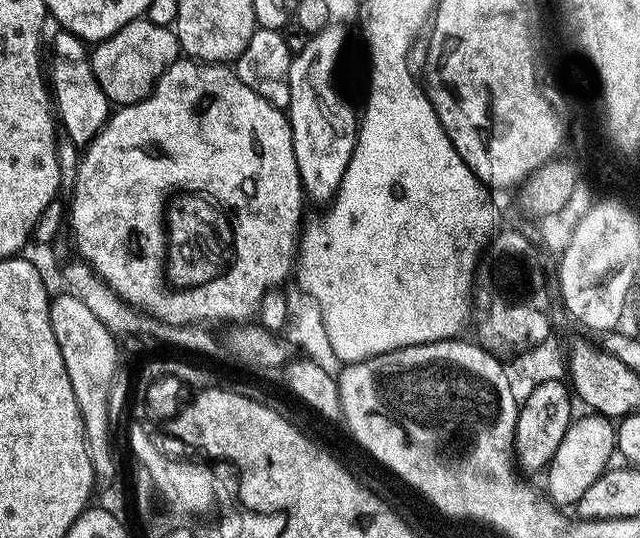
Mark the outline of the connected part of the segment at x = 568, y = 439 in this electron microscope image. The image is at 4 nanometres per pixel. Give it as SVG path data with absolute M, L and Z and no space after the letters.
M593 411L587 412L585 415L587 417L578 415L571 420L568 431L564 431L564 439L560 439L560 447L556 447L556 455L552 455L549 466L544 473L547 489L545 492L548 494L549 500L559 507L577 506L578 500L584 495L584 491L588 491L588 487L592 487L592 483L596 483L596 479L600 479L602 474L611 468L610 456L613 455L614 457L616 453L615 422L611 418Z

